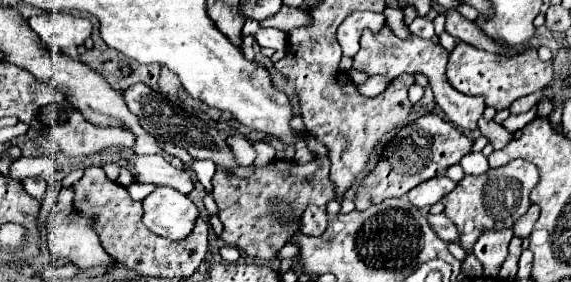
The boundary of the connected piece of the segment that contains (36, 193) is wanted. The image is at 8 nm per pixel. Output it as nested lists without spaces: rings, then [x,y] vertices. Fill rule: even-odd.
[[[27,178],[23,180],[23,188],[37,200],[43,200],[45,198],[45,192],[47,192],[47,182],[43,178]]]

